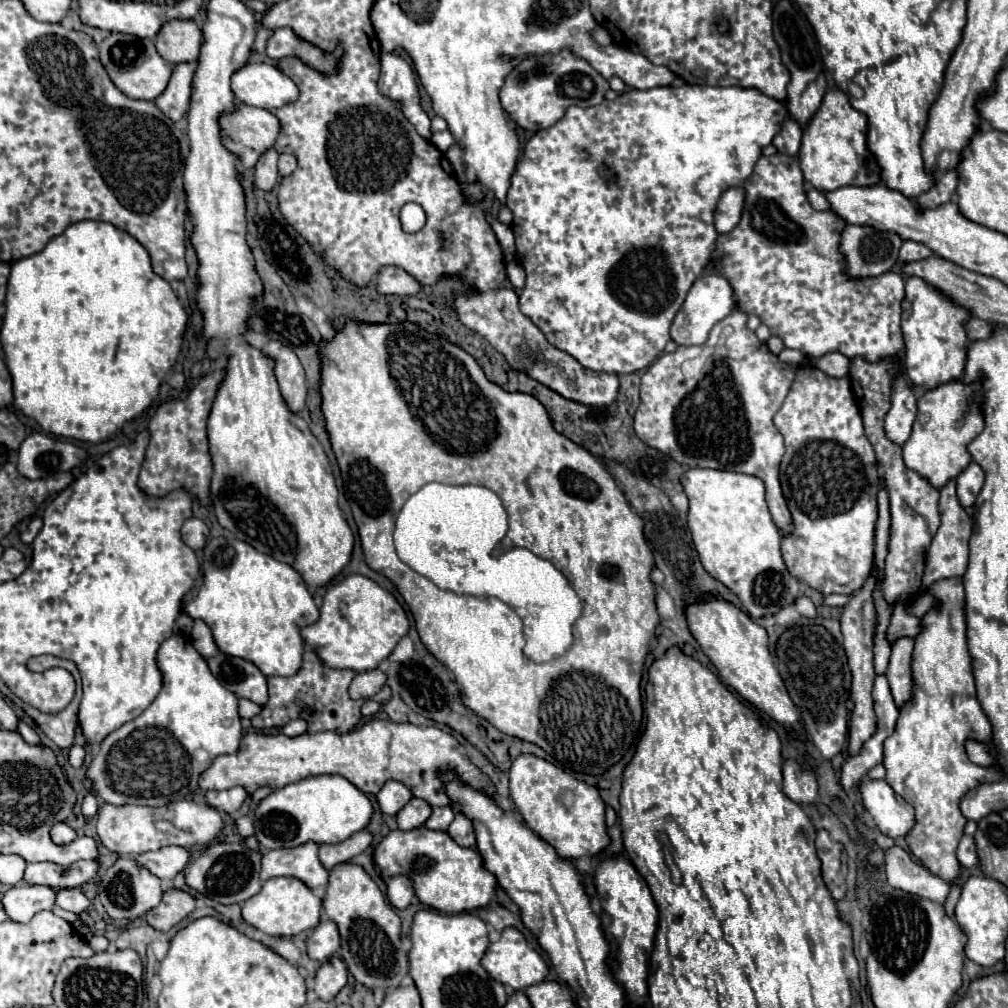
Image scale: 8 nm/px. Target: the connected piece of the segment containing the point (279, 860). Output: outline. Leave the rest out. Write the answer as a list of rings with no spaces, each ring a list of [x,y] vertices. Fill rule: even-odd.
[[[304,843],[304,847],[292,847],[288,851],[266,851],[262,859],[262,881],[272,877],[296,877],[310,889],[328,883],[328,869],[318,859],[318,845]]]

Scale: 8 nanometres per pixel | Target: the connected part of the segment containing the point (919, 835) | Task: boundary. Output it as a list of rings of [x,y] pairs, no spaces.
[[[940,579],[940,583],[932,583],[928,593],[938,599],[938,603],[920,619],[920,633],[914,639],[912,651],[912,697],[908,703],[900,705],[900,717],[894,733],[884,741],[884,767],[886,767],[886,783],[916,809],[916,827],[906,837],[910,853],[934,875],[944,881],[952,881],[958,875],[960,863],[956,861],[956,847],[964,835],[966,819],[962,817],[958,803],[962,795],[982,783],[1000,781],[1004,773],[1000,767],[978,767],[974,765],[966,751],[966,739],[990,741],[992,725],[984,715],[978,699],[976,685],[972,673],[972,657],[968,653],[966,643],[966,617],[964,617],[964,585],[962,579]]]

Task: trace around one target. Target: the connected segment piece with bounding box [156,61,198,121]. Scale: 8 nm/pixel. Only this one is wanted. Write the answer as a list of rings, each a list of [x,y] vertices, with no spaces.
[[[196,61],[176,63],[174,69],[172,69],[172,77],[168,81],[168,87],[156,99],[156,105],[172,121],[180,121],[188,111],[190,93],[192,93],[192,79],[194,79],[196,67],[198,67]]]

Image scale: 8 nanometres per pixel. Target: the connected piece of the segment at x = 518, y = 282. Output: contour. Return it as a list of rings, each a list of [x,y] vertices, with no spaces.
[[[518,261],[508,263],[508,277],[510,277],[510,281],[512,281],[512,285],[514,285],[516,289],[522,289],[522,287],[524,287],[526,275],[524,275],[524,269],[522,269],[522,265],[520,265]]]

